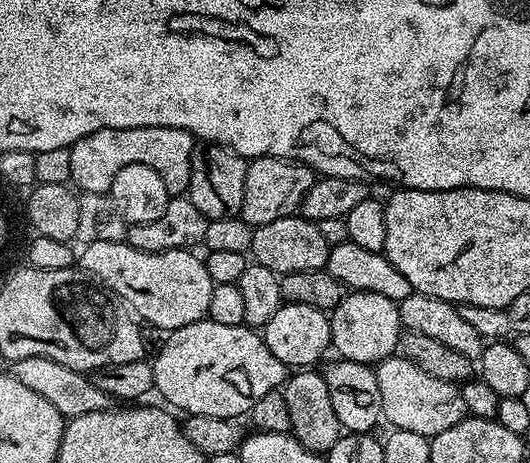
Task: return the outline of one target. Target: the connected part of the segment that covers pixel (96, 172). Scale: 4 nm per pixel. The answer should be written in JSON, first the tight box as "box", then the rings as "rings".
{"box":[69,128,195,197],"rings":[[[105,128],[80,138],[69,147],[72,154],[70,179],[79,193],[109,193],[113,178],[124,166],[142,163],[164,180],[171,197],[183,195],[190,187],[195,137],[175,128]]]}

